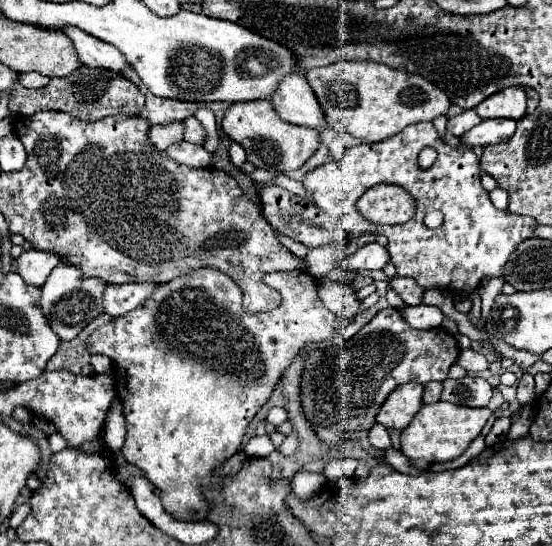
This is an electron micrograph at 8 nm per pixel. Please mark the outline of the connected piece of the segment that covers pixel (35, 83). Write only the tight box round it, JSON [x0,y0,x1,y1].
[19,73,49,89]

